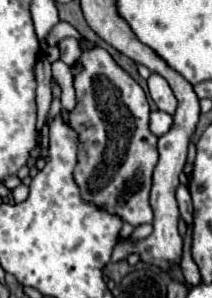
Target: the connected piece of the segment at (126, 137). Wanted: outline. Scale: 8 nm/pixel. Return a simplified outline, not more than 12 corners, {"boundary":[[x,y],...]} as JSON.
{"boundary":[[82,44],[74,180],[84,202],[152,222],[158,138],[140,84]]}

